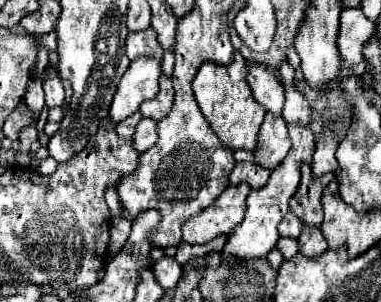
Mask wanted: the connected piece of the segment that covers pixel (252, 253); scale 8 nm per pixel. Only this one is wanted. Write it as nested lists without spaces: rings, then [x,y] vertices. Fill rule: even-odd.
[[[290,124],[288,132],[290,132],[290,140],[292,140],[292,148],[290,148],[288,156],[282,160],[282,164],[278,168],[272,170],[266,186],[262,186],[260,190],[252,190],[248,194],[248,210],[246,210],[244,222],[238,224],[238,228],[234,228],[234,232],[228,236],[228,244],[222,252],[224,258],[236,258],[236,260],[266,258],[268,252],[276,246],[276,242],[280,238],[278,236],[278,224],[286,216],[288,200],[294,196],[294,192],[300,184],[300,164],[312,160],[314,146],[316,146],[314,134],[308,126]]]

